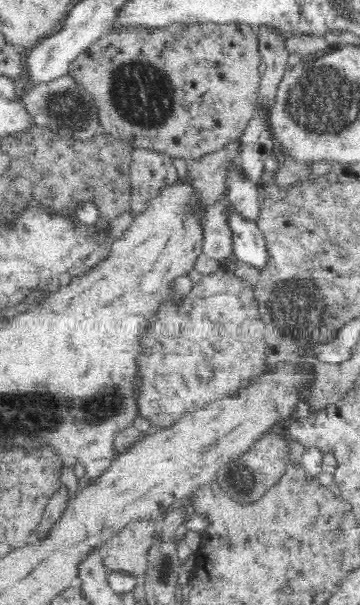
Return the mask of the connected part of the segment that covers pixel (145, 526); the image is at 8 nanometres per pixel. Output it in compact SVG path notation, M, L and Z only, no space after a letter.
M158 517L136 520L113 532L98 548L106 568L126 571L141 579L147 570L147 554L159 526Z

